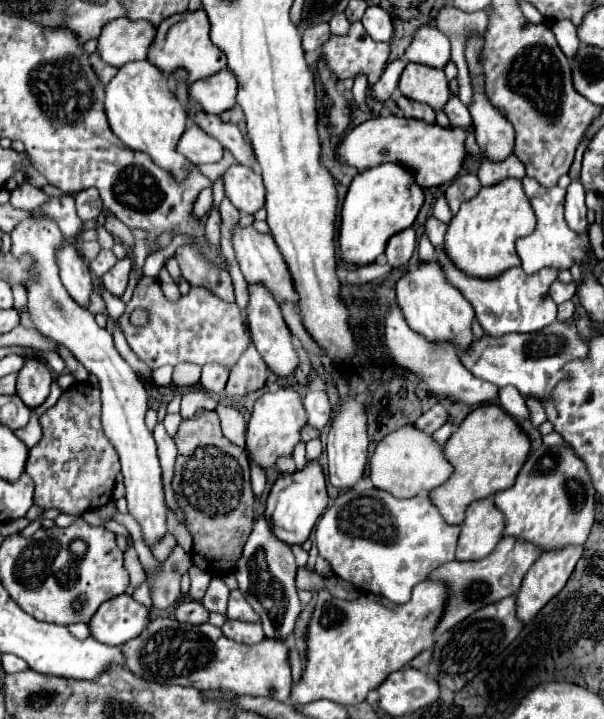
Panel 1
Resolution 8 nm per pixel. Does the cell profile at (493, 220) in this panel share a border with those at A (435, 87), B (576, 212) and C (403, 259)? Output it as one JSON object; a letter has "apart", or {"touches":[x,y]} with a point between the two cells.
{"A":"apart","B":"apart","C":"apart"}

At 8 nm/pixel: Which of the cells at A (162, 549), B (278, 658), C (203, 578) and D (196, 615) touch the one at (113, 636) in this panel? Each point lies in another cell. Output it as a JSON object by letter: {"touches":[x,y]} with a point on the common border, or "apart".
{"A":"apart","B":{"touches":[137,635]},"C":"apart","D":"apart"}

